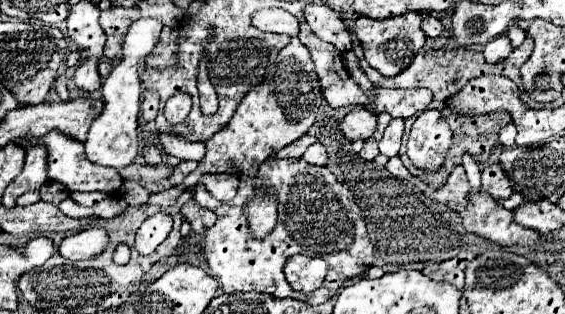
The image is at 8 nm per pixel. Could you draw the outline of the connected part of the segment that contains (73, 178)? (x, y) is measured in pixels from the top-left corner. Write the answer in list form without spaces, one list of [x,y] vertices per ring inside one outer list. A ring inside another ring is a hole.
[[[51,131],[47,137],[43,137],[39,141],[27,141],[27,147],[35,145],[35,143],[45,145],[47,151],[49,151],[49,179],[63,183],[69,191],[101,191],[101,193],[107,193],[111,197],[119,193],[119,189],[121,189],[119,173],[115,169],[109,169],[109,167],[93,165],[85,157],[83,143],[69,139],[63,133],[59,133],[59,131]]]

